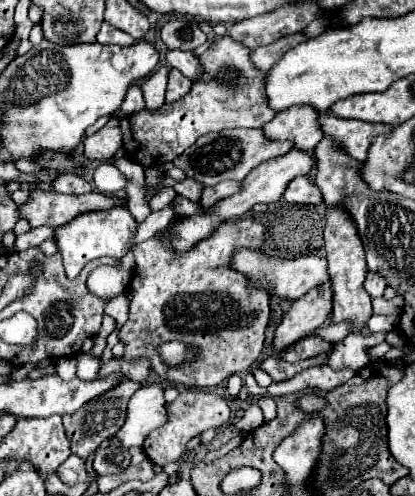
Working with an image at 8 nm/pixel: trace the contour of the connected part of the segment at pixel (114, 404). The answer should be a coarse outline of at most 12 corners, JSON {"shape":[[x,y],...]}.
{"shape":[[120,383],[92,399],[64,427],[74,455],[86,459],[116,435],[138,385]]}

